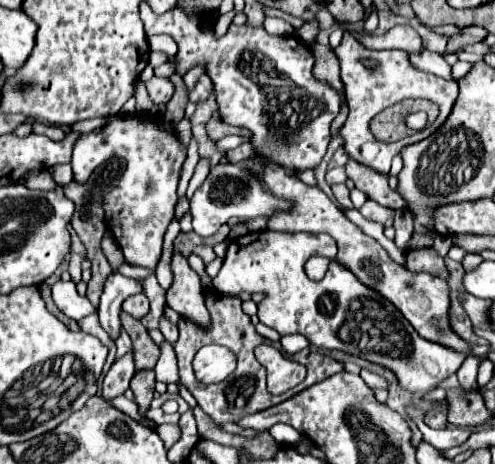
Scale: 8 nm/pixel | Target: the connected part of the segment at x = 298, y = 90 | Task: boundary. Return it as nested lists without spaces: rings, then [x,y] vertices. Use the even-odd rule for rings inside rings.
[[[141,3],[141,21],[145,25],[145,33],[147,35],[157,35],[157,33],[171,35],[179,47],[177,55],[173,57],[175,73],[185,75],[195,65],[205,65],[205,75],[209,75],[209,79],[213,83],[217,111],[219,111],[221,119],[227,125],[235,125],[235,127],[247,129],[251,133],[251,145],[255,149],[255,155],[243,163],[243,167],[247,167],[247,171],[251,171],[253,175],[259,175],[259,179],[261,179],[263,167],[267,163],[281,165],[291,175],[297,175],[299,171],[305,171],[305,169],[315,169],[331,139],[329,125],[341,107],[339,93],[313,77],[311,69],[315,63],[315,57],[303,41],[295,39],[293,35],[275,37],[275,35],[269,35],[263,27],[247,27],[247,25],[243,25],[243,27],[229,25],[227,35],[217,37],[215,27],[205,27],[205,23],[215,25],[219,15],[221,15],[219,11],[197,11],[195,15],[187,15],[187,11],[183,11],[183,7],[173,7],[169,11],[157,15],[151,11],[151,7],[147,3]]]

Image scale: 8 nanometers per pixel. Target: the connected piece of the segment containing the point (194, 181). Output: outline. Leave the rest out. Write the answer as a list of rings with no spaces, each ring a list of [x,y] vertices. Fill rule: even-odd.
[[[200,159],[187,188],[187,199],[192,198],[194,192],[201,186],[208,173],[209,162],[207,159]]]

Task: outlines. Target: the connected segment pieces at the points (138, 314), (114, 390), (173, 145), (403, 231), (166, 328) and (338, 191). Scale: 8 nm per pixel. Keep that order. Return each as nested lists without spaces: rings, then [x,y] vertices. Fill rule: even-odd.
[[[143,293],[133,295],[133,297],[125,299],[123,311],[129,313],[131,317],[135,317],[135,319],[143,319],[143,317],[149,313],[149,299],[147,299]]]
[[[131,353],[117,359],[103,379],[103,385],[101,385],[103,399],[113,401],[115,397],[121,397],[129,389],[129,381],[131,381],[133,373],[135,373],[135,365],[133,365]]]
[[[113,115],[101,133],[81,135],[73,147],[73,173],[75,181],[85,183],[93,173],[93,157],[125,157],[127,169],[121,183],[107,193],[103,203],[107,229],[113,233],[121,247],[125,261],[135,267],[157,267],[163,247],[163,235],[177,203],[177,181],[185,161],[185,149],[175,135],[159,131],[159,117],[123,117]]]
[[[395,211],[395,245],[399,249],[405,249],[407,243],[413,237],[413,219],[407,211]]]
[[[162,315],[159,323],[159,329],[163,336],[171,343],[173,346],[178,339],[179,331],[177,325],[173,325],[171,322],[165,319]]]
[[[331,185],[331,189],[333,189],[333,195],[335,195],[335,199],[337,199],[339,205],[353,207],[351,205],[351,199],[349,199],[349,189],[345,185]]]

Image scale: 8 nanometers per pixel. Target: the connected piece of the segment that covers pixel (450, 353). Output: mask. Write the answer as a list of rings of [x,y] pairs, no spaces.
[[[267,229],[247,233],[231,239],[213,285],[217,291],[233,295],[241,293],[241,289],[263,293],[263,299],[257,303],[261,323],[281,335],[299,333],[319,349],[337,349],[377,363],[389,369],[397,377],[399,387],[409,393],[431,391],[457,373],[465,361],[463,353],[421,339],[387,299],[359,283],[357,277],[339,263],[331,263],[321,281],[311,281],[305,275],[303,267],[309,257],[321,255],[333,259],[335,253],[337,245],[327,233],[275,233]]]

